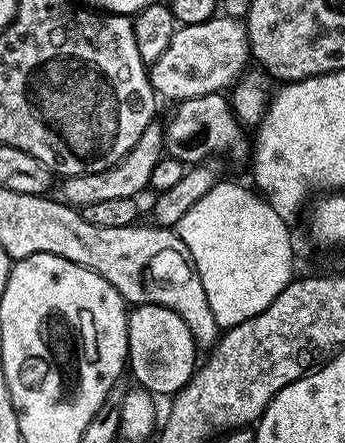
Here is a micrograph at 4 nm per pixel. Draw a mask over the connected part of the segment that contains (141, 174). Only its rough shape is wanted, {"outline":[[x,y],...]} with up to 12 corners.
{"outline":[[160,123],[113,168],[67,176],[55,198],[78,210],[111,198],[137,198],[163,158]]}

